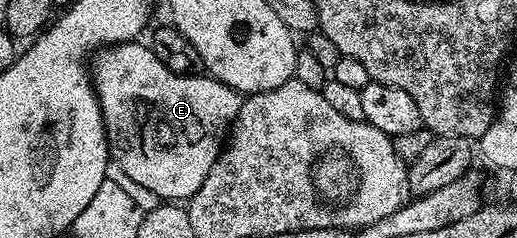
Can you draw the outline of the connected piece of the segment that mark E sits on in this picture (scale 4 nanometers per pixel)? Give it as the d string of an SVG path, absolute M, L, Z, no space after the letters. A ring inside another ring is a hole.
M138 39L103 47L97 50L93 61L94 94L102 108L106 142L110 144L113 164L122 168L123 175L132 184L155 193L158 199L182 203L193 197L196 191L200 191L200 183L208 179L212 163L216 163L216 159L222 154L230 127L242 106L243 94L209 75L168 71L168 67L164 67L164 63L156 59L149 44Z

